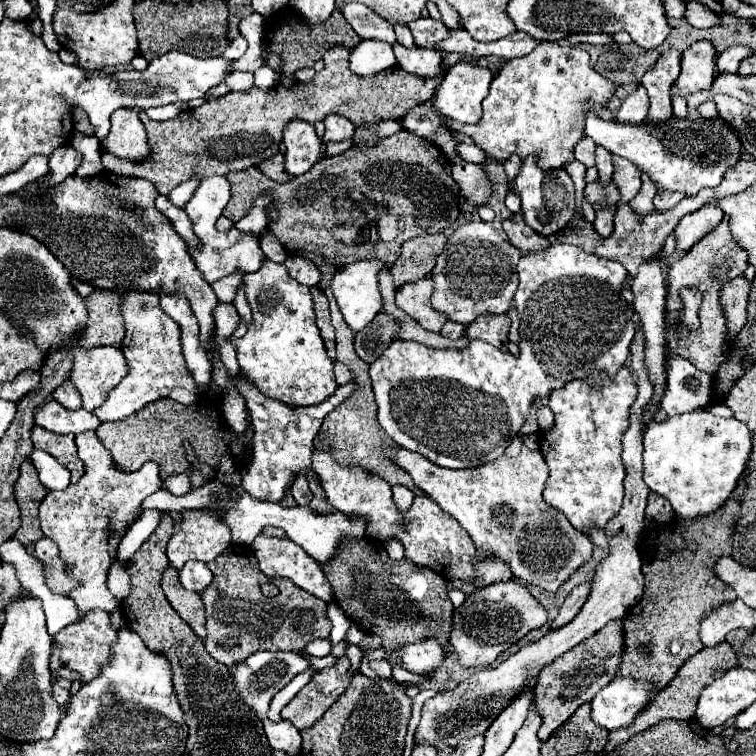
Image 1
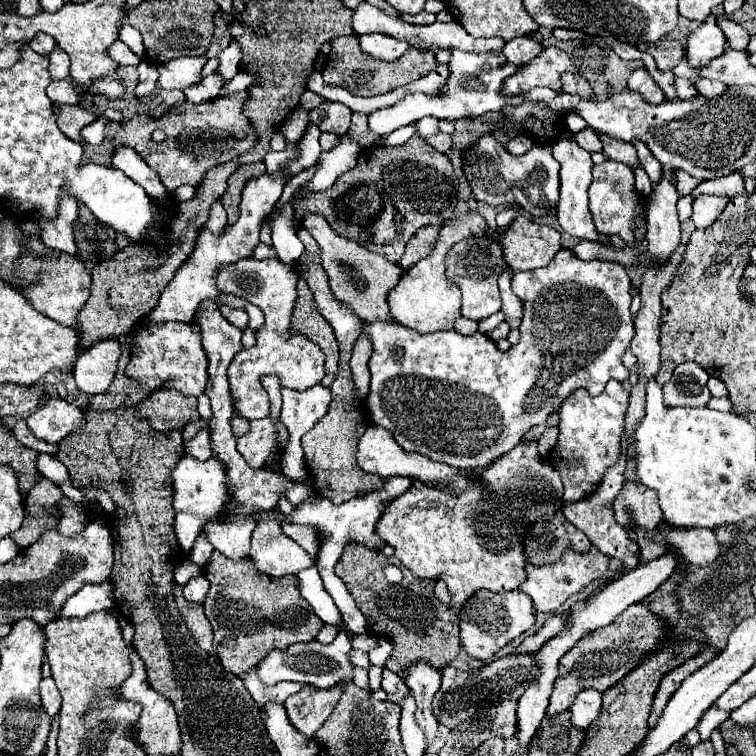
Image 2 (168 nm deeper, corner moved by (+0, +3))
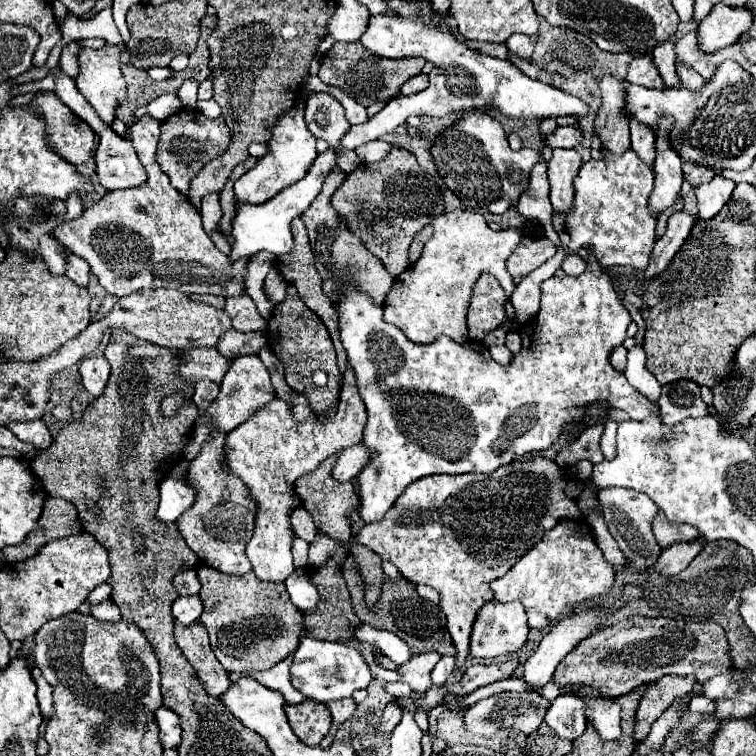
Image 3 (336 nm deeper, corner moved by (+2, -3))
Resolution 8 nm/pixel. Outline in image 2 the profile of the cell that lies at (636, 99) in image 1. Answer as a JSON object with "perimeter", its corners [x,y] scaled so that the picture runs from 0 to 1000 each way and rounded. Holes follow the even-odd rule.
{"perimeter":[[[853,89],[848,91],[840,91],[835,99],[832,99],[832,118],[835,120],[845,120],[853,126],[853,131],[864,139],[874,136],[880,128],[877,128],[877,120],[872,118],[872,112],[861,104],[861,99],[856,97]]]}

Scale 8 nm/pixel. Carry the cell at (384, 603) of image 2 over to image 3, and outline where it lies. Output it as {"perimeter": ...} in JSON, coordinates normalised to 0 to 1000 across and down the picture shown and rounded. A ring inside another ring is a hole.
{"perimeter":[[[462,731],[454,745],[454,763],[456,763],[459,779],[464,784],[464,798],[467,798],[470,813],[478,819],[478,824],[485,824],[496,832],[512,832],[512,835],[522,837],[541,853],[546,869],[557,866],[557,864],[567,864],[567,861],[575,861],[581,866],[597,866],[597,869],[604,866],[604,861],[599,856],[599,845],[591,835],[591,819],[583,811],[581,800],[573,800],[573,798],[557,792],[552,787],[549,774],[544,774],[533,761],[522,769],[509,763],[509,771],[507,771],[507,779],[504,779],[504,787],[501,787],[501,795],[496,798],[496,803],[485,803],[485,798],[483,798],[483,774],[480,774],[478,755],[472,755],[472,750],[470,750],[467,731]]]}

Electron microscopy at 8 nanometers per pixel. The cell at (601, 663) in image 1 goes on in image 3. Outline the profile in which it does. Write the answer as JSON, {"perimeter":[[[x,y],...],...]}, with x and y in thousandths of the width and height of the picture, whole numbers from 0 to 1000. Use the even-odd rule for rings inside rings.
{"perimeter":[[[832,816],[808,829],[771,845],[737,882],[731,903],[747,917],[758,917],[766,906],[784,909],[800,922],[827,919],[840,909],[866,901],[877,893],[911,893],[917,890],[925,903],[938,901],[943,893],[959,888],[967,877],[962,864],[959,835],[943,824],[909,824],[882,816]]]}

